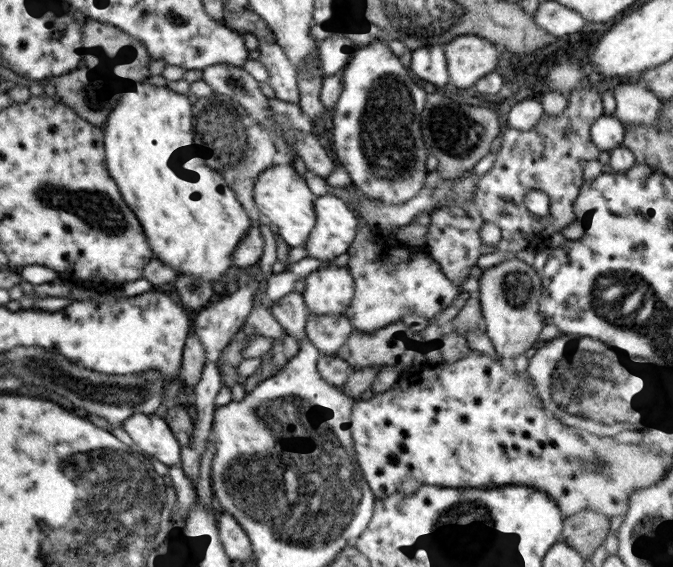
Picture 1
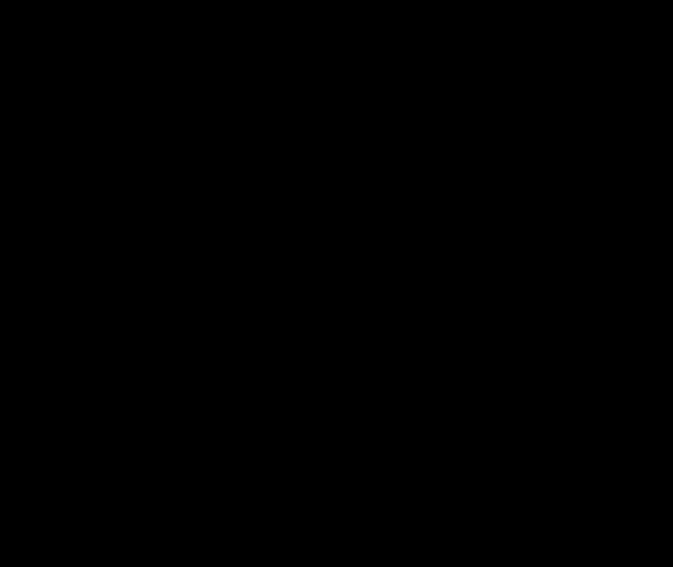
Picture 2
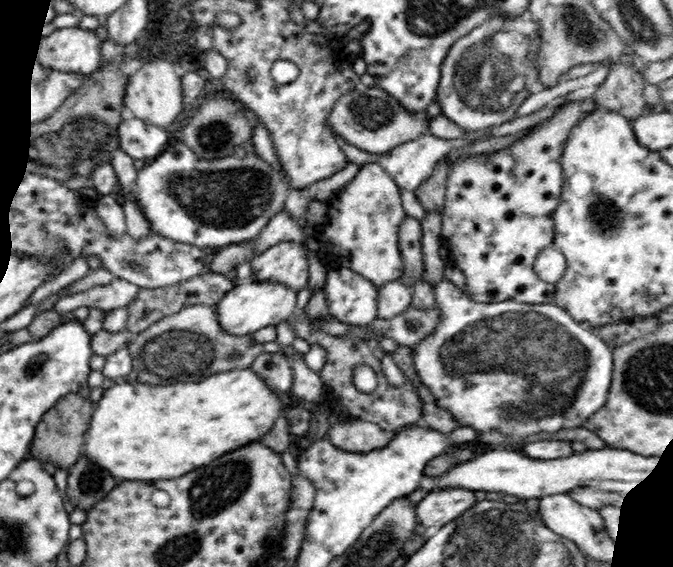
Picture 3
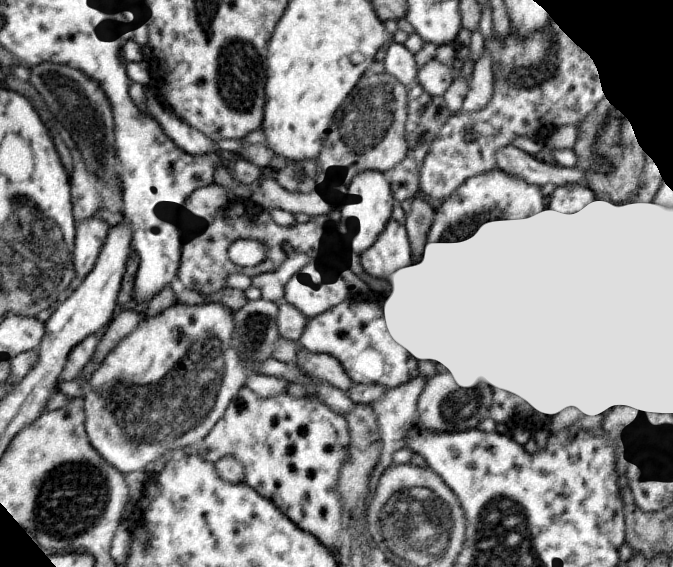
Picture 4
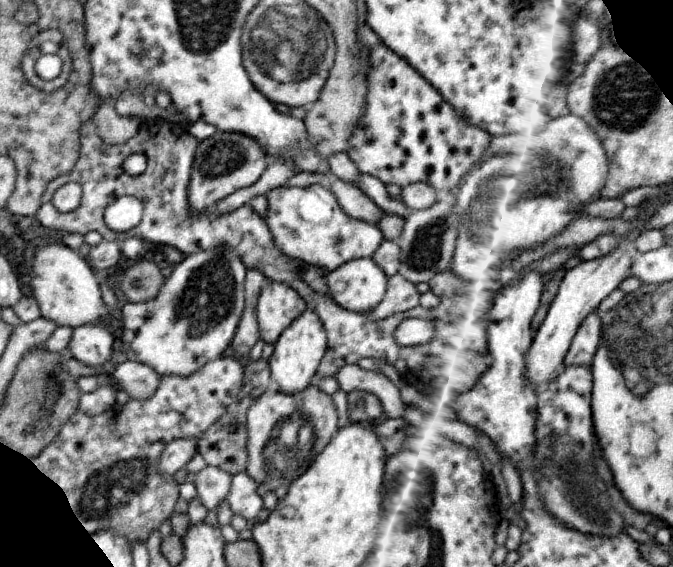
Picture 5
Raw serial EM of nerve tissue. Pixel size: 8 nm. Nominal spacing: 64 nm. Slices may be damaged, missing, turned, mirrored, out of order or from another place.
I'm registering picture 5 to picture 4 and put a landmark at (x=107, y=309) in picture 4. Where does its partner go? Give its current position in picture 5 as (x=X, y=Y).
(x=569, y=280)

